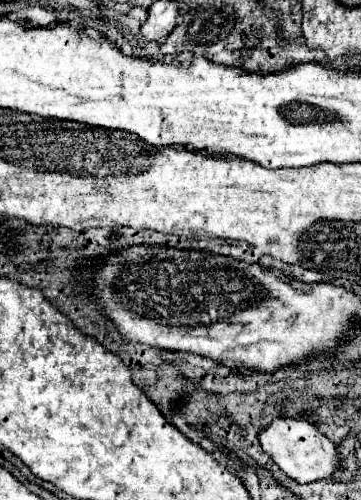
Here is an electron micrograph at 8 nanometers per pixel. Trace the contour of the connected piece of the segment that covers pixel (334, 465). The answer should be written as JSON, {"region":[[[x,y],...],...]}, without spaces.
{"region":[[[278,418],[274,420],[266,430],[258,434],[262,450],[298,484],[308,484],[324,478],[334,478],[338,472],[344,472],[342,456],[336,450],[336,446],[318,432],[318,428],[306,420],[290,420],[290,418]]]}

